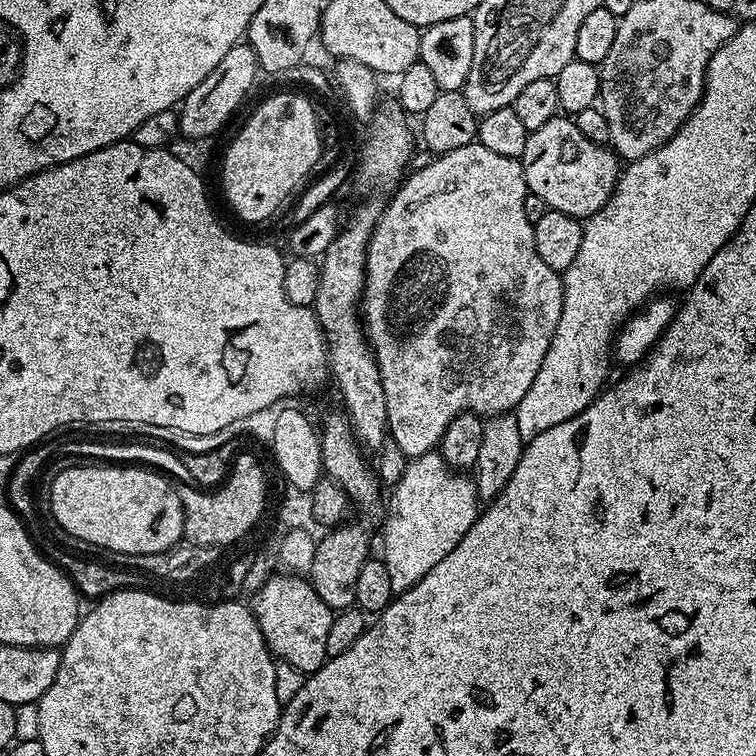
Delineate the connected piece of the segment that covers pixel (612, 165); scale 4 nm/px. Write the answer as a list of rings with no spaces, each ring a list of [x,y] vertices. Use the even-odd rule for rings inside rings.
[[[557,114],[546,122],[546,126],[538,126],[538,130],[528,133],[526,150],[519,158],[520,165],[524,168],[524,177],[529,192],[538,194],[542,202],[553,212],[561,212],[567,216],[587,218],[594,215],[610,198],[610,194],[616,189],[616,179],[622,171],[621,161],[618,159],[611,147],[603,144],[596,144],[590,138],[578,130],[575,119],[564,114]]]

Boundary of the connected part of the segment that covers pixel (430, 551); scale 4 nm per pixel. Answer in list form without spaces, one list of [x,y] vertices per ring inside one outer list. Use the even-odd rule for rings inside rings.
[[[436,450],[409,459],[405,472],[390,488],[390,494],[382,559],[386,570],[390,570],[393,593],[399,594],[426,578],[466,538],[466,530],[474,526],[482,501],[476,494],[475,479],[449,468]]]

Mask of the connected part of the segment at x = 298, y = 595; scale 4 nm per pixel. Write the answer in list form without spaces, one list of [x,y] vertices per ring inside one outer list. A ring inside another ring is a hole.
[[[284,574],[271,575],[251,597],[250,607],[273,657],[305,674],[317,672],[324,665],[328,659],[326,638],[330,635],[334,612],[326,606],[326,602],[322,602],[322,598],[318,598],[303,575],[296,574],[291,578]]]

